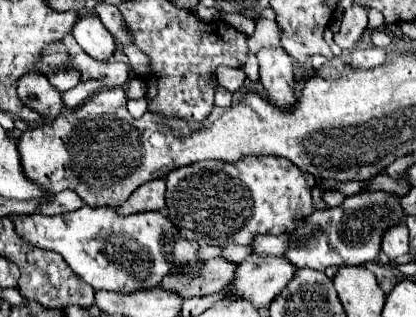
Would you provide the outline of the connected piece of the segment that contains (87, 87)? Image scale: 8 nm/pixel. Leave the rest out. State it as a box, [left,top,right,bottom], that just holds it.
[64,36,130,108]

